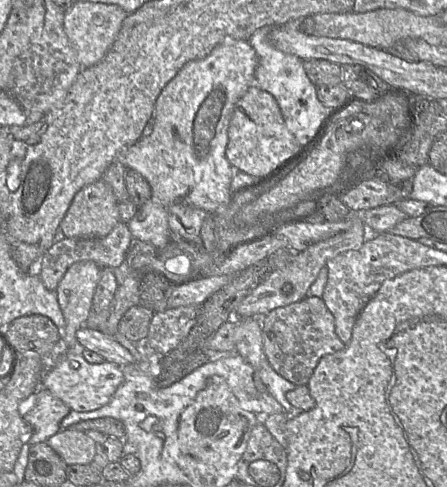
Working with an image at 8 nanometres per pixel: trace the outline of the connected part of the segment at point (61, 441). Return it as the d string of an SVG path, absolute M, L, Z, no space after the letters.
M72 429L60 430L46 444L67 466L91 464L96 455L96 445L84 432Z

